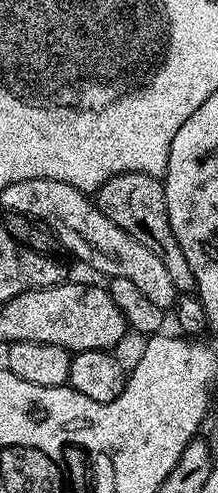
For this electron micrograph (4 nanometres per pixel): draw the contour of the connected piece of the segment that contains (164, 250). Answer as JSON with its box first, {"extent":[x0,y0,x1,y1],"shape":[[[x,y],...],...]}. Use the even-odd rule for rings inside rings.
{"extent":[96,172,197,295],"shape":[[[125,172],[116,175],[98,189],[96,206],[110,221],[116,222],[126,233],[132,234],[142,246],[147,246],[148,250],[163,262],[168,274],[171,275],[172,284],[180,294],[191,295],[197,289],[191,266],[184,258],[176,236],[172,234],[165,187],[157,177],[144,175],[142,172]]]}

